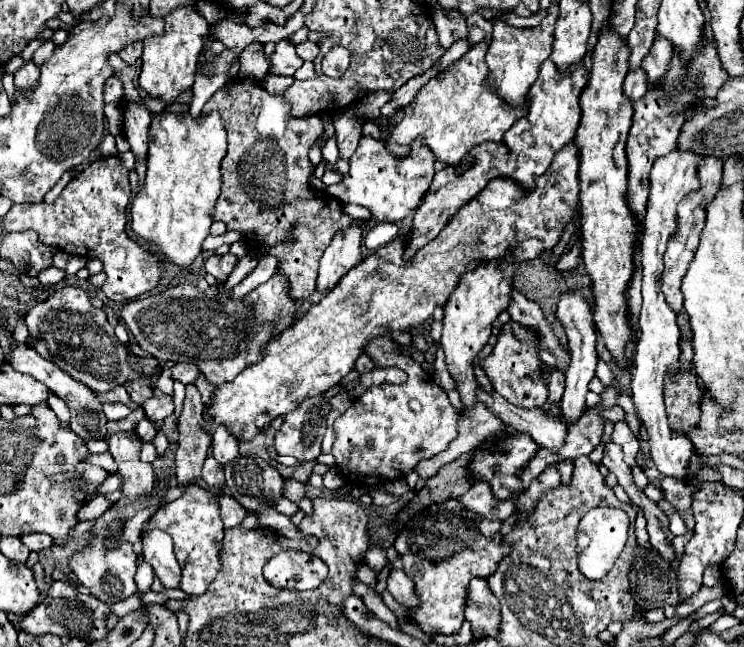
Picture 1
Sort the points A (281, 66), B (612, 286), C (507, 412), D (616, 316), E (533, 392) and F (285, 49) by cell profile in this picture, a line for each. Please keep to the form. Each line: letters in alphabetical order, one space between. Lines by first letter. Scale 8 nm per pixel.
A F
B D
C
E

